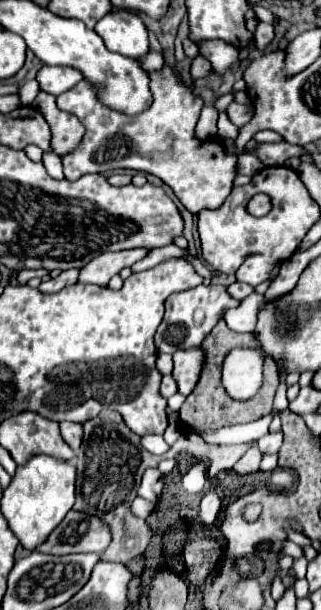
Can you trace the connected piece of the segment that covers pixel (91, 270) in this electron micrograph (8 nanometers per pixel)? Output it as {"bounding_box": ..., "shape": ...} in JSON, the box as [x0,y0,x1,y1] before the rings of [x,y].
{"bounding_box":[79,248,147,286],"shape":[[[145,248],[135,250],[121,250],[121,252],[103,252],[95,256],[91,262],[87,262],[79,272],[79,282],[83,284],[97,284],[107,286],[107,282],[121,272],[125,266],[133,266],[137,260],[141,260],[147,254]]]}

